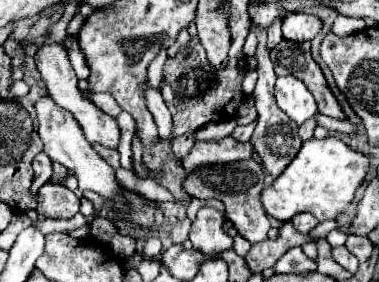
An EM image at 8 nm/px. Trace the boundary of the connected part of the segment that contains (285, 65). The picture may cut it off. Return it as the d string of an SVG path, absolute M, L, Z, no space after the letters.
M281 40L277 48L271 50L271 60L275 66L277 76L293 74L301 78L309 92L315 96L315 102L319 104L319 112L325 116L335 116L335 118L345 118L343 110L339 108L335 96L331 94L327 80L317 66L317 62L311 58L311 44L309 42L289 42Z

